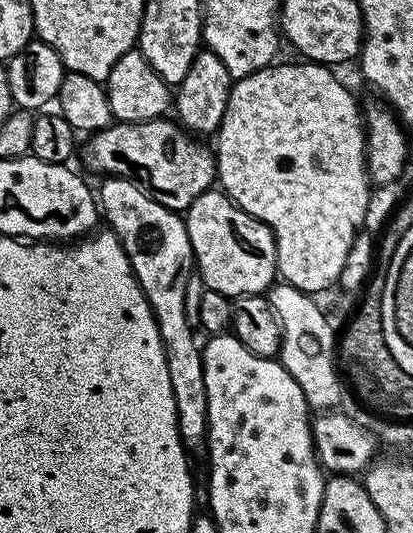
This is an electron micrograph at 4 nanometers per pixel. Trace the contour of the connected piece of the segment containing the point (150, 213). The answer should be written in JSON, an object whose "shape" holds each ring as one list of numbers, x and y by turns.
{"shape":[[107,177,102,182,99,191,97,187,102,218,105,223,107,219,106,226,114,231,125,249,161,333,165,361,169,365,169,385,173,385,173,401,177,405,179,440,183,442,184,451,202,456,207,445,209,393,205,393,203,352,200,344,195,344,197,331,185,321,185,285,189,285,195,262,187,224,182,214,157,205,157,201,133,181]]}

